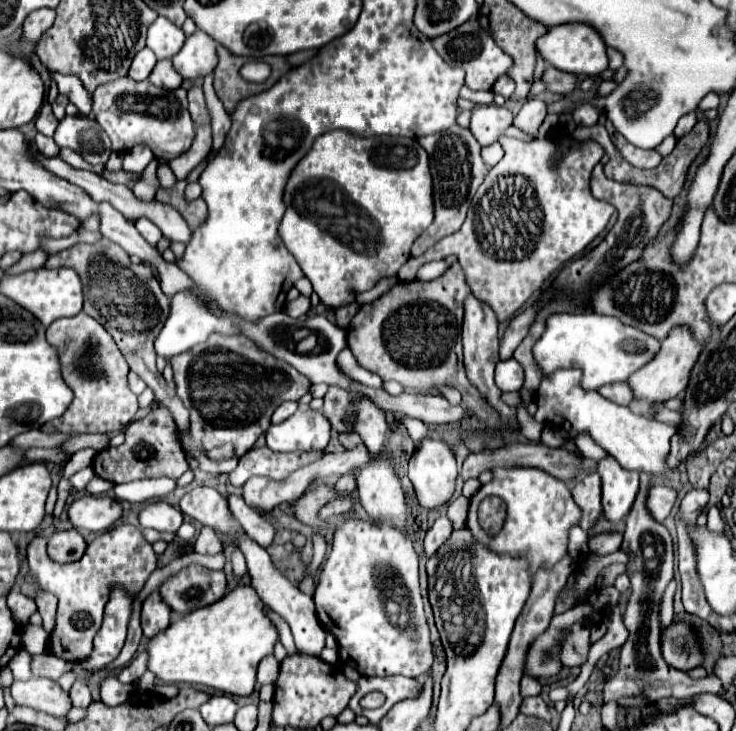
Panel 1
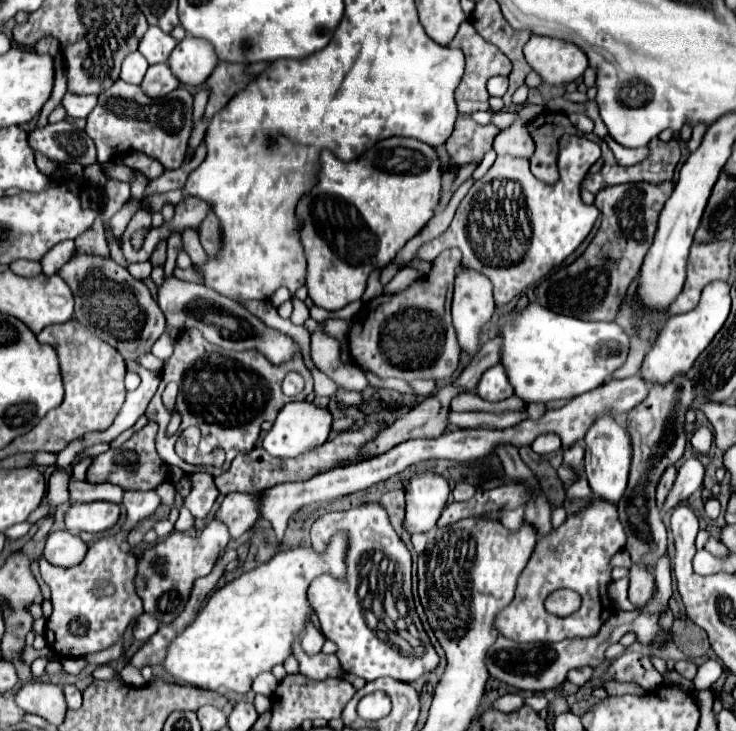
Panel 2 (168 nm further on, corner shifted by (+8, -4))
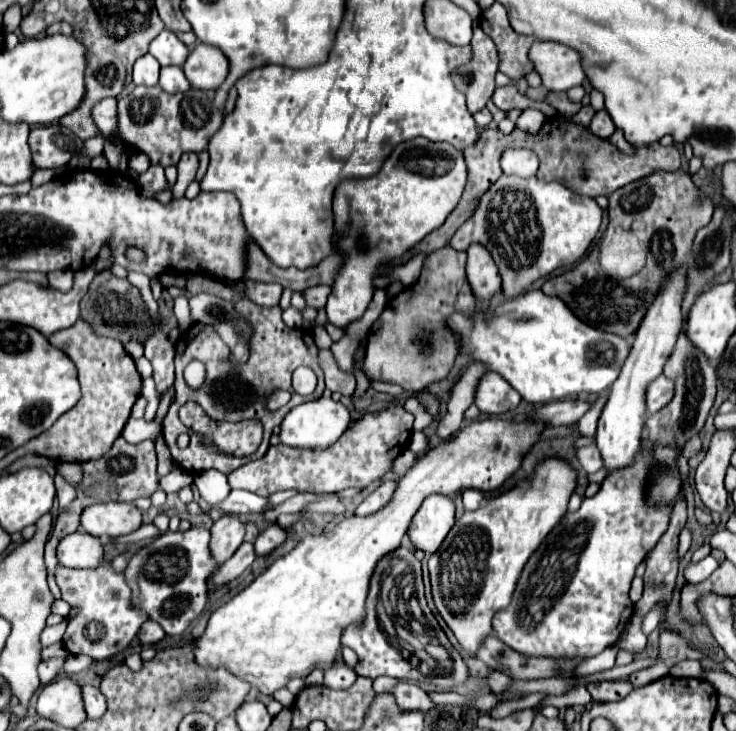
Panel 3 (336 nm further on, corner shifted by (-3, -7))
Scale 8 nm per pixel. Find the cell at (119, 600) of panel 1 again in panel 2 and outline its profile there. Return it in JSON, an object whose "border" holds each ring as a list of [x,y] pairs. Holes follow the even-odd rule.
{"border":[[[81,656],[81,658],[61,658],[61,666],[67,674],[79,676],[79,672],[83,672],[89,666],[89,660],[85,656]]]}

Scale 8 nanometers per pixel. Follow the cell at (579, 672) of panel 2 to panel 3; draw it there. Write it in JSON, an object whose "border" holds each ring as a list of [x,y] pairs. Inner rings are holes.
{"border":[[[600,681],[588,685],[588,693],[594,701],[620,701],[630,691],[632,685],[628,685],[628,681]]]}

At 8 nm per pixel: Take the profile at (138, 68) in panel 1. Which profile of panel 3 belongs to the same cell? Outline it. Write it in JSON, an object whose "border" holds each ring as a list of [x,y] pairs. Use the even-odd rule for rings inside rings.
{"border":[[[148,53],[140,57],[134,65],[134,83],[154,87],[158,85],[158,73],[160,73],[160,63]]]}

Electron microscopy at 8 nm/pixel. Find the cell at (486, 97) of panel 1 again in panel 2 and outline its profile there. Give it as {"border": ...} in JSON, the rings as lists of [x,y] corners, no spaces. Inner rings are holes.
{"border":[[[459,100],[457,102],[457,110],[461,114],[471,114],[475,110],[489,110],[489,104],[487,102],[467,102],[467,100]]]}

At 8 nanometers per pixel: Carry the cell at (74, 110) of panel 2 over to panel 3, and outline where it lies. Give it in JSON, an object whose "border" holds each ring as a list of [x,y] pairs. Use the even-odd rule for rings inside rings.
{"border":[[[116,99],[100,101],[100,105],[96,105],[96,109],[92,111],[96,127],[102,131],[104,137],[114,137],[118,133],[118,129],[116,129],[116,115],[118,115]]]}

